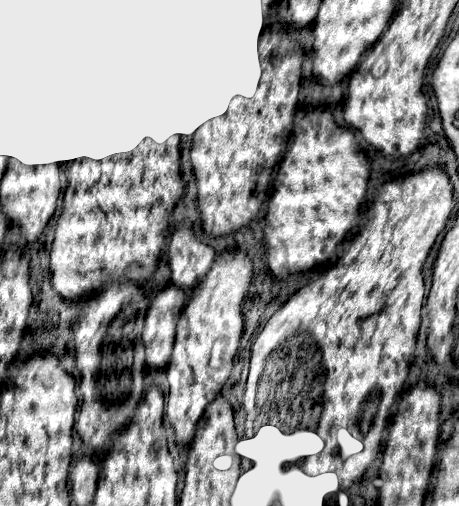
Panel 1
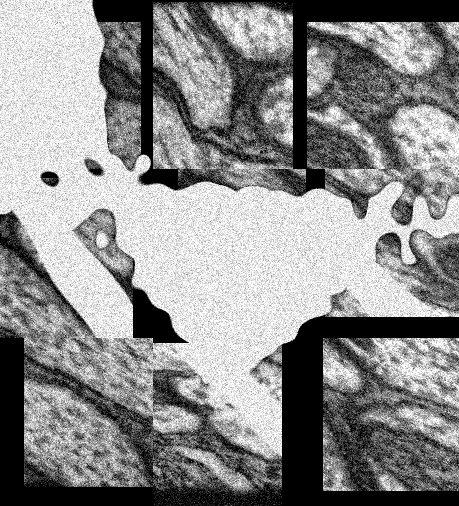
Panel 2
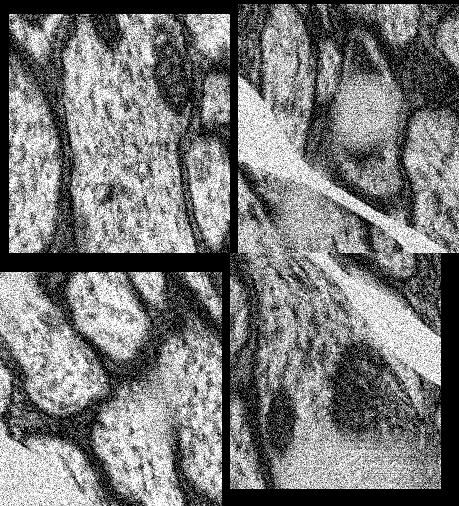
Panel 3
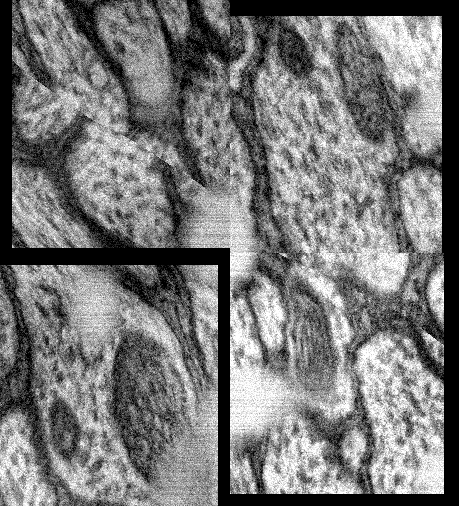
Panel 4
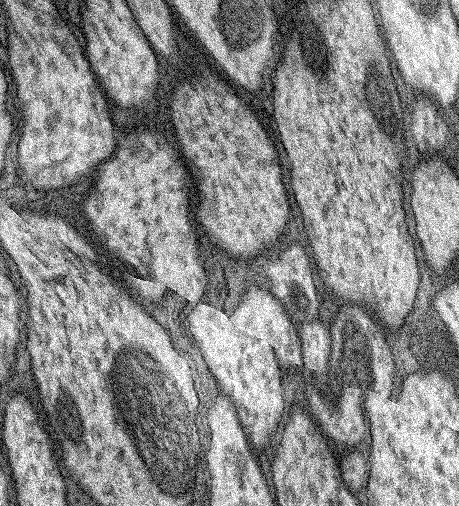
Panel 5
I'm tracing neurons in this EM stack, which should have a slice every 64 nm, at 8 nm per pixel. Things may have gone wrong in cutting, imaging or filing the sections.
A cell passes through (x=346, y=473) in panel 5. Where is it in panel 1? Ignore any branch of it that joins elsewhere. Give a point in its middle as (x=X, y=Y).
(x=84, y=479)

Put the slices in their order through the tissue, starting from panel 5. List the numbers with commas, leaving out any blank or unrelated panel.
5, 3, 2, 4, 1

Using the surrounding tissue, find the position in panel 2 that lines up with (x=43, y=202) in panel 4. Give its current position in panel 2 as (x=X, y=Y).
(x=209, y=63)

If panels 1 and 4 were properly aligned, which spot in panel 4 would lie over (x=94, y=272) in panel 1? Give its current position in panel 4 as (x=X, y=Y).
(x=366, y=267)

